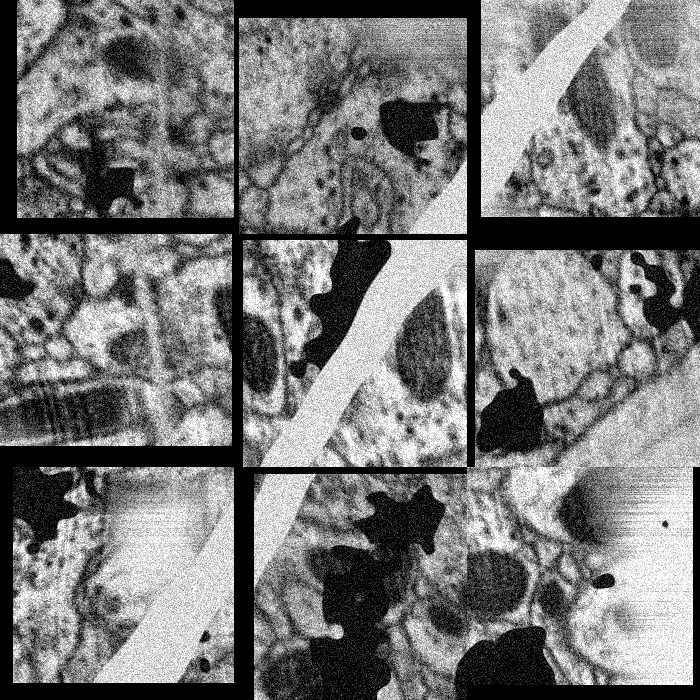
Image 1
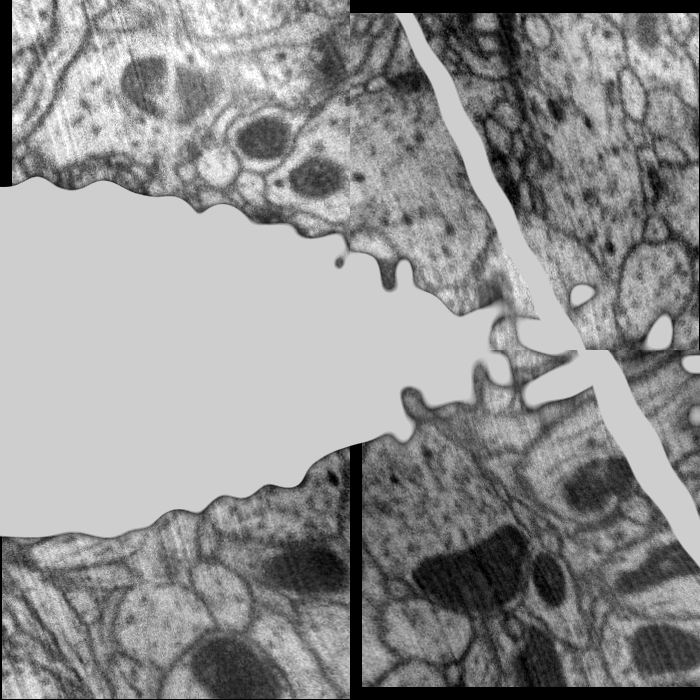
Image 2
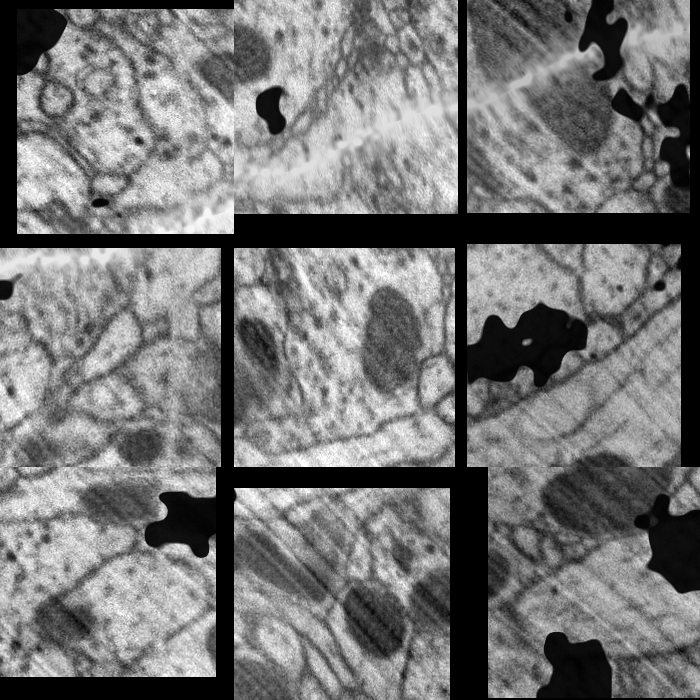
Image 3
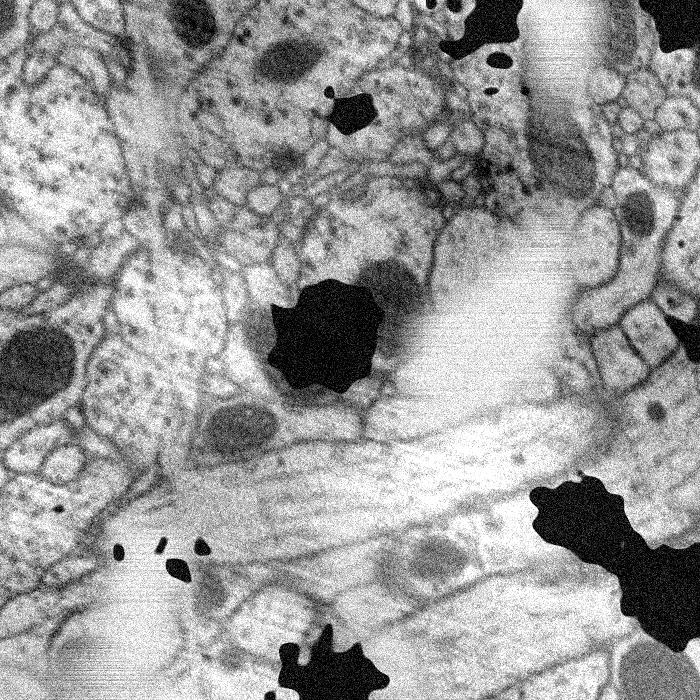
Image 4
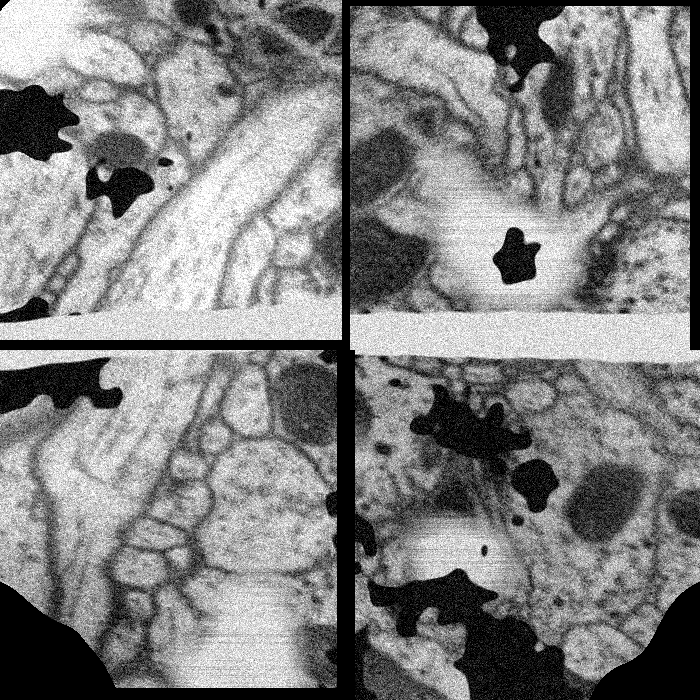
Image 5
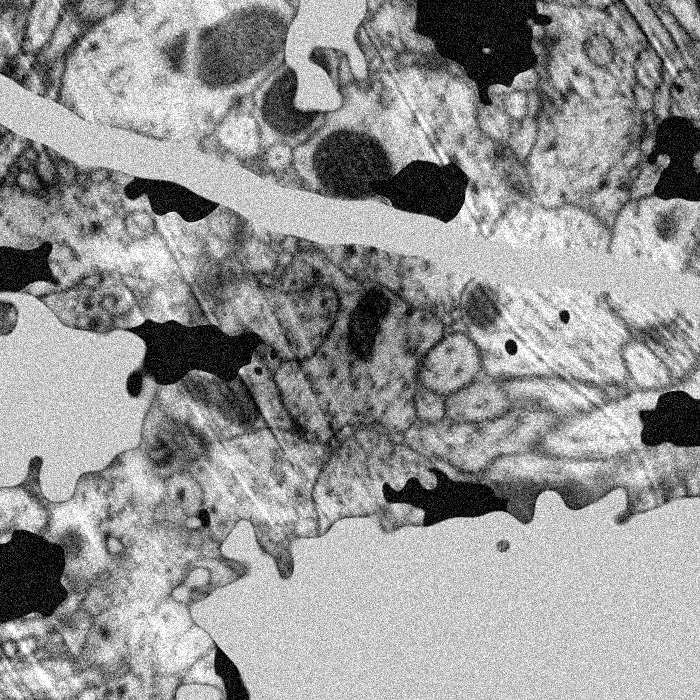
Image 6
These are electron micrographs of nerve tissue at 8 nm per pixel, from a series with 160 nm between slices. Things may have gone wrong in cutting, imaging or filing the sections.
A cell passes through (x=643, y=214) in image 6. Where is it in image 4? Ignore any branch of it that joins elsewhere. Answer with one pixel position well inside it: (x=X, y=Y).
(x=595, y=251)

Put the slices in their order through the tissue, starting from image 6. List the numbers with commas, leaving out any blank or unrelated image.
6, 2, 1, 3, 5, 4

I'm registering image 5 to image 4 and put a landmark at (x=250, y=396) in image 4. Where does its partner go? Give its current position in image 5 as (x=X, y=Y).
(x=366, y=218)

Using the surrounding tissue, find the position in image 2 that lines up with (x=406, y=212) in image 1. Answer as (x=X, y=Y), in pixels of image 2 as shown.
(x=434, y=228)

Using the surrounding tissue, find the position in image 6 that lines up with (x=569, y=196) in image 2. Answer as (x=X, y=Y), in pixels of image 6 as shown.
(x=565, y=169)

